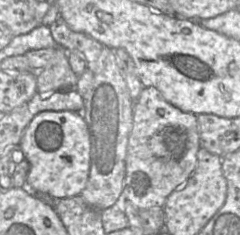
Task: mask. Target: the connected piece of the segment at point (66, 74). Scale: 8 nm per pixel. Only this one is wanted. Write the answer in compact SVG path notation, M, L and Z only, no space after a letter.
M57 47L57 54L47 66L36 73L38 93L68 91L75 88L79 76L72 70L68 51Z

